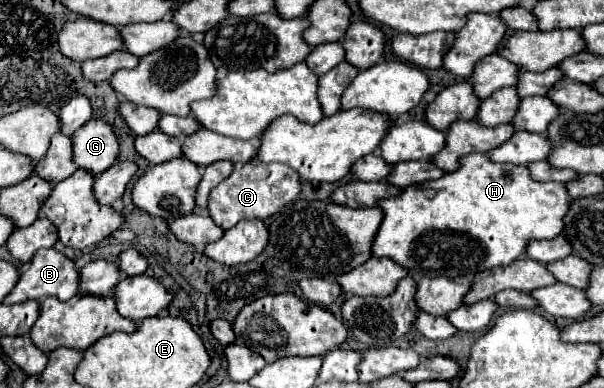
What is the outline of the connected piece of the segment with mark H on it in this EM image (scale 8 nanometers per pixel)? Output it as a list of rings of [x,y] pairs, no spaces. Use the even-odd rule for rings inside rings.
[[[476,153],[462,159],[462,167],[446,173],[442,179],[410,185],[400,189],[396,197],[378,201],[384,219],[372,243],[374,257],[390,257],[394,263],[406,267],[412,277],[474,277],[478,271],[492,267],[506,267],[524,253],[530,239],[552,239],[562,231],[562,217],[568,211],[568,195],[564,183],[532,181],[524,165],[492,163],[488,155]]]

